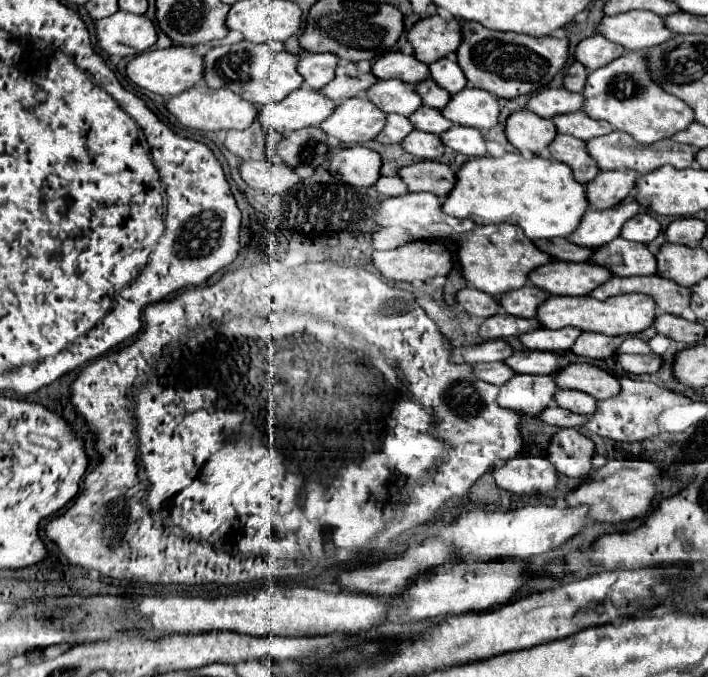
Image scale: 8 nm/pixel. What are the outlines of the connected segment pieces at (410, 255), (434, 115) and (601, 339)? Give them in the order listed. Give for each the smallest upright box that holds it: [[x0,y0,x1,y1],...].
[[373,240,453,282],[409,108,451,134],[571,332,617,360]]

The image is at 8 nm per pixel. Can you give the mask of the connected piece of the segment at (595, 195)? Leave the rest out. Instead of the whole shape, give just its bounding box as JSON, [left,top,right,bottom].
[585,170,637,210]

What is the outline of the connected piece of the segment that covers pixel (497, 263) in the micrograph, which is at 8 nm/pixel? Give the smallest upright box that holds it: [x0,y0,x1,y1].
[455,224,551,298]

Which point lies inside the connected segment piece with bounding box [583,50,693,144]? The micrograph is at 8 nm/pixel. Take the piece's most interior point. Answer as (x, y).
(620, 93)

